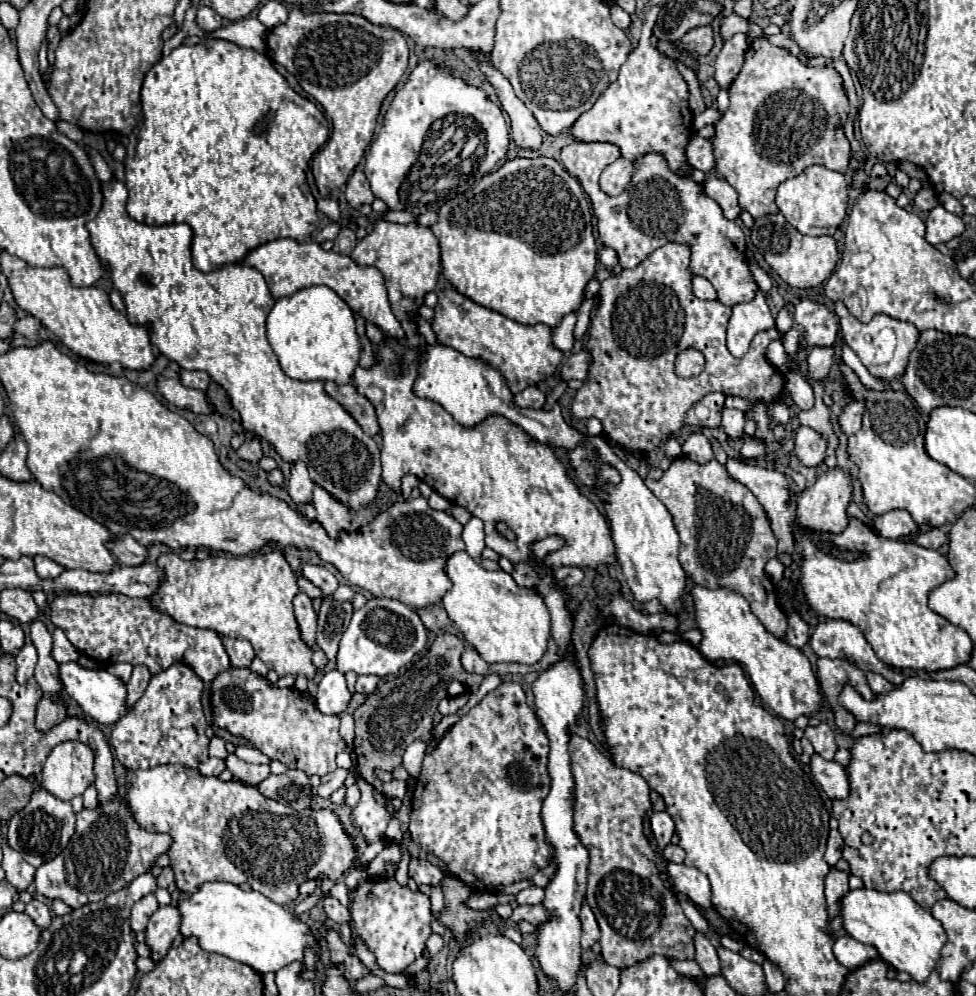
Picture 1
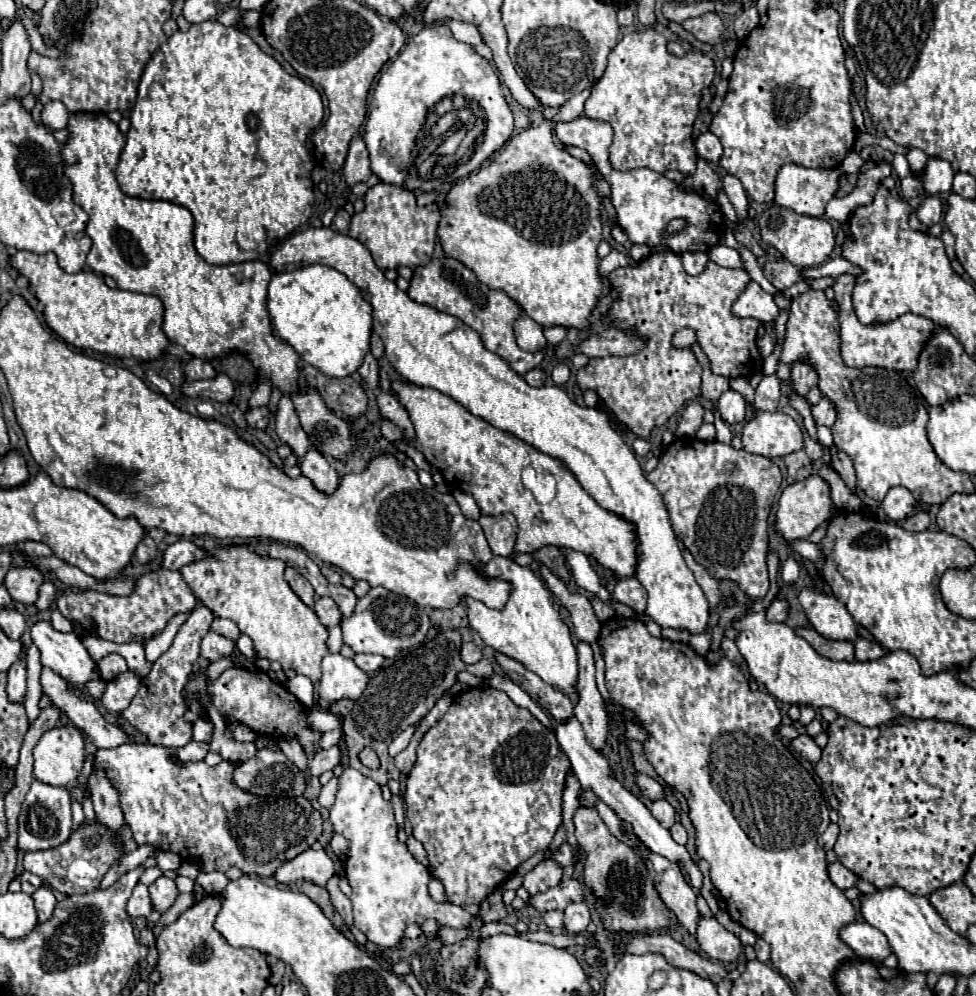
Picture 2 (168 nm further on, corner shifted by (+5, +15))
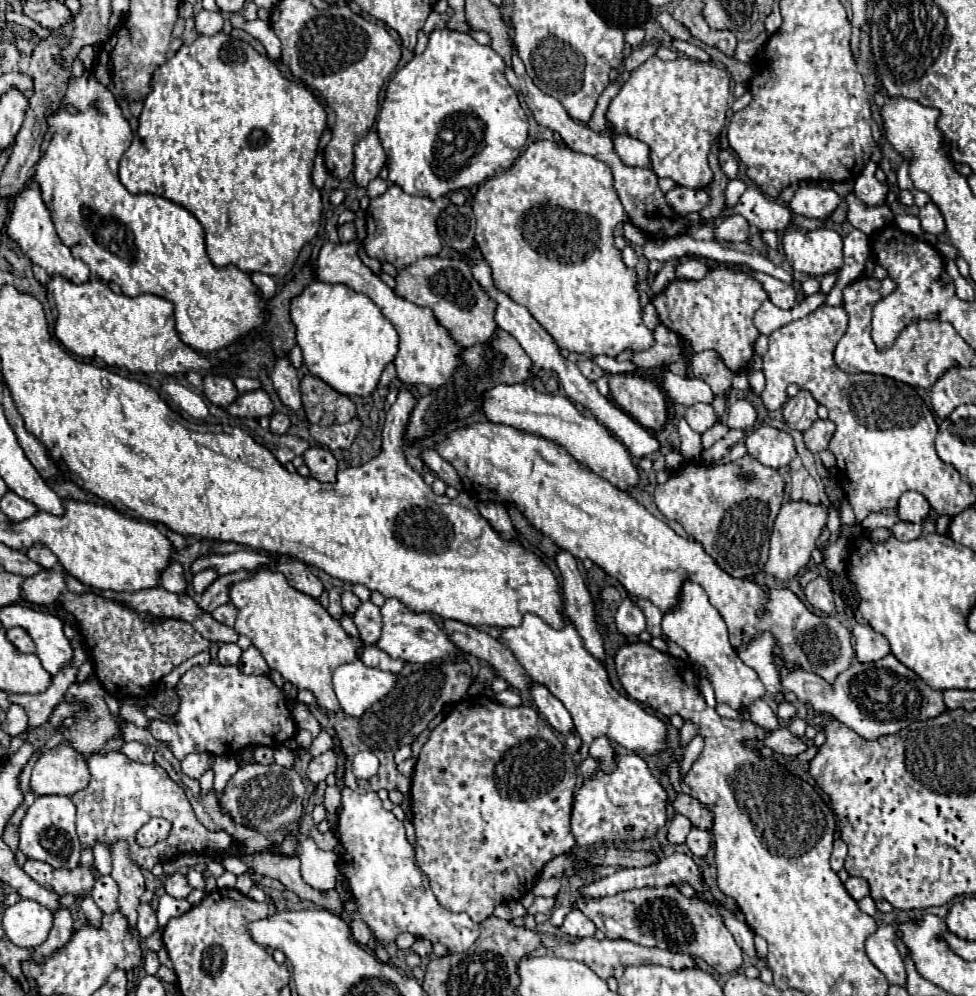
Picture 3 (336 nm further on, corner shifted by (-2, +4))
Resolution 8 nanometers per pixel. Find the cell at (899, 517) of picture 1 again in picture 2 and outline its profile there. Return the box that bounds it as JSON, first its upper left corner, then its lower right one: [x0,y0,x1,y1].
[882,487,916,523]

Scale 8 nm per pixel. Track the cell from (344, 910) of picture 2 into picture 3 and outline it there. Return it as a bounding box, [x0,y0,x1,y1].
[351,918,371,944]

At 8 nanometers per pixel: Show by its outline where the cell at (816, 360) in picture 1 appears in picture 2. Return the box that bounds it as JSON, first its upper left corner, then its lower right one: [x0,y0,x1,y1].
[790,361,818,397]

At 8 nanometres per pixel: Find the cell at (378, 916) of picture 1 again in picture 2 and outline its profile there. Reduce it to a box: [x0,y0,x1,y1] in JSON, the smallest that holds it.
[330,767,472,949]

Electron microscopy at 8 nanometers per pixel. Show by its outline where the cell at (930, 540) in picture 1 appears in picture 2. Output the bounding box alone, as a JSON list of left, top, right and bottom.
[902,511,930,531]

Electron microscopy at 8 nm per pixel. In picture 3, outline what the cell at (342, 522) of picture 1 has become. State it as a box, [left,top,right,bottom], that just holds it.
[303,448,337,482]

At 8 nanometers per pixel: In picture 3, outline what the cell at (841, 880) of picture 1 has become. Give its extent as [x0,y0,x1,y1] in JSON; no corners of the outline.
[845,878,869,900]

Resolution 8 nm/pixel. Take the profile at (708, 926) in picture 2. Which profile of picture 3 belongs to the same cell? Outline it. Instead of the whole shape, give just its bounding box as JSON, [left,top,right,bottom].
[573,886,743,974]

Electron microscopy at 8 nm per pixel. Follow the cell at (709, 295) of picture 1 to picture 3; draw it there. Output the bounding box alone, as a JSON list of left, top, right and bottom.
[677,260,709,280]

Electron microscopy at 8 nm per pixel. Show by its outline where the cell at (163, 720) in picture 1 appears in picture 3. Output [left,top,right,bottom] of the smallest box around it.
[211,604,237,626]

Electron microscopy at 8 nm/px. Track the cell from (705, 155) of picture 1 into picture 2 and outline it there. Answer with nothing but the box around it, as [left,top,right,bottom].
[696,133,722,163]

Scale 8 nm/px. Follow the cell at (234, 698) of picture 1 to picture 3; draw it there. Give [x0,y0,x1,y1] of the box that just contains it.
[149,666,297,760]

